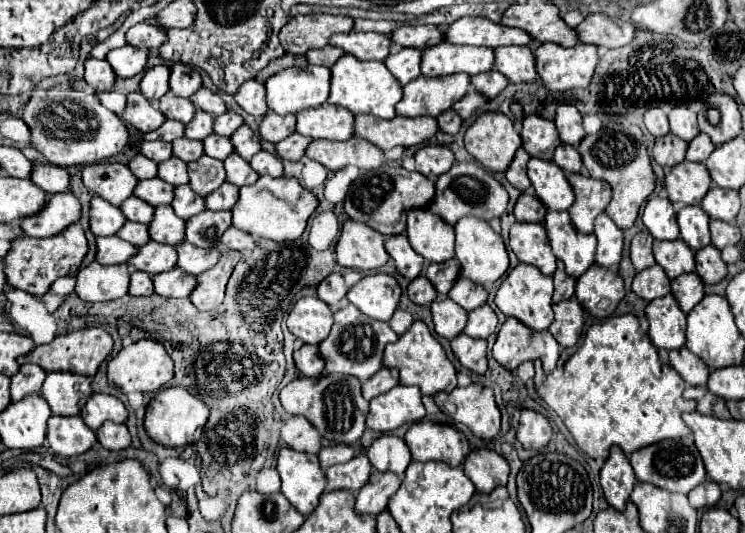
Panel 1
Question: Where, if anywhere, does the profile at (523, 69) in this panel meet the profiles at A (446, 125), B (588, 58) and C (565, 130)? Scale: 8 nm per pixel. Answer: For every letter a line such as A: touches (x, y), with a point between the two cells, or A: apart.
A: apart
B: touches (534, 64)
C: apart

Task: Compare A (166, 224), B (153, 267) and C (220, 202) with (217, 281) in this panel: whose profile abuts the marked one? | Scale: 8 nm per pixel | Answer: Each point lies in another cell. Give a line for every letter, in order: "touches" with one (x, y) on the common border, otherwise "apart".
A: apart
B: apart
C: apart

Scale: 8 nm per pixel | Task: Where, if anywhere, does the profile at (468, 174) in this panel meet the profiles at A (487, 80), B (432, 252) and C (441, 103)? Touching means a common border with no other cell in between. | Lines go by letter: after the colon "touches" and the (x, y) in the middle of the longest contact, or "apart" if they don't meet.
A: apart
B: touches (439, 216)
C: apart

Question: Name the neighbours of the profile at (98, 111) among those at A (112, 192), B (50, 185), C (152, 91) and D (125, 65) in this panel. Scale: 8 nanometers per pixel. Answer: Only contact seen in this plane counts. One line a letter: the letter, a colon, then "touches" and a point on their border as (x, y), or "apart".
A: touches (96, 162)
B: touches (56, 165)
C: apart
D: apart

